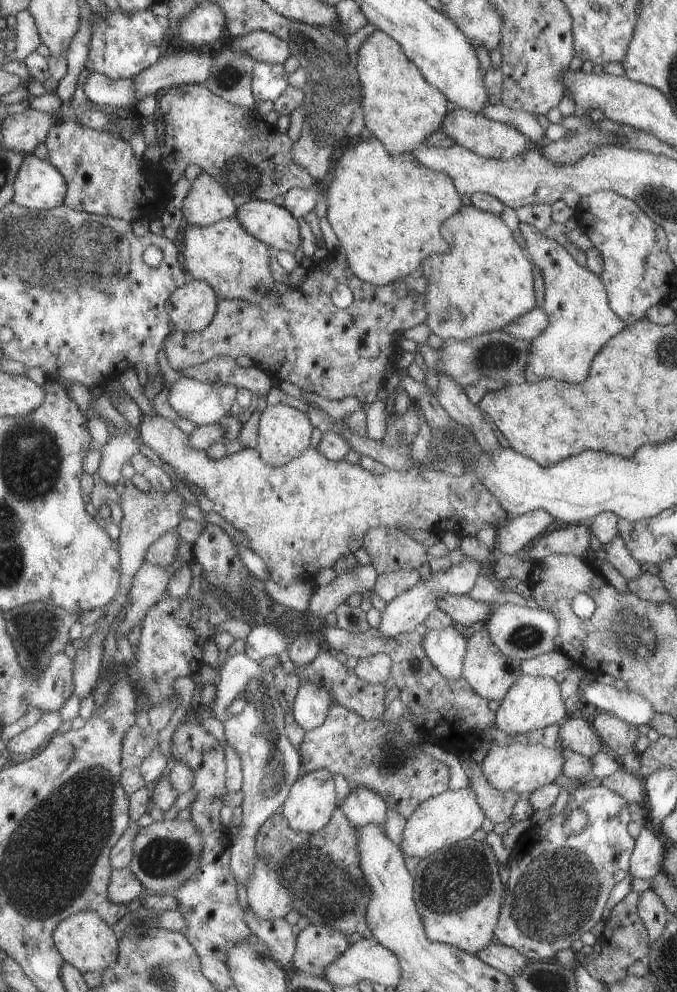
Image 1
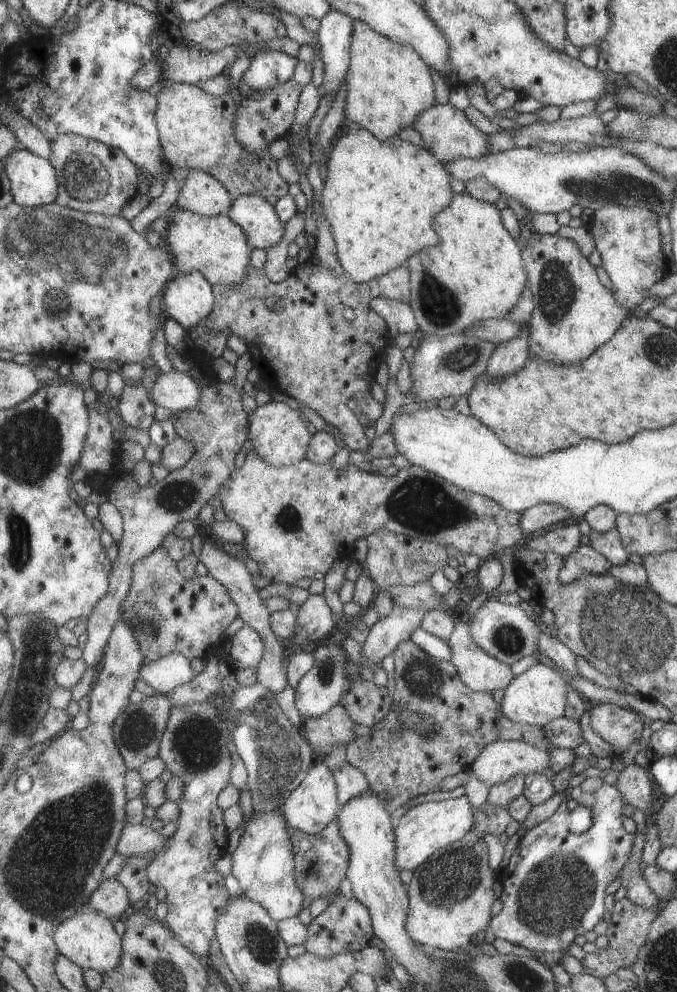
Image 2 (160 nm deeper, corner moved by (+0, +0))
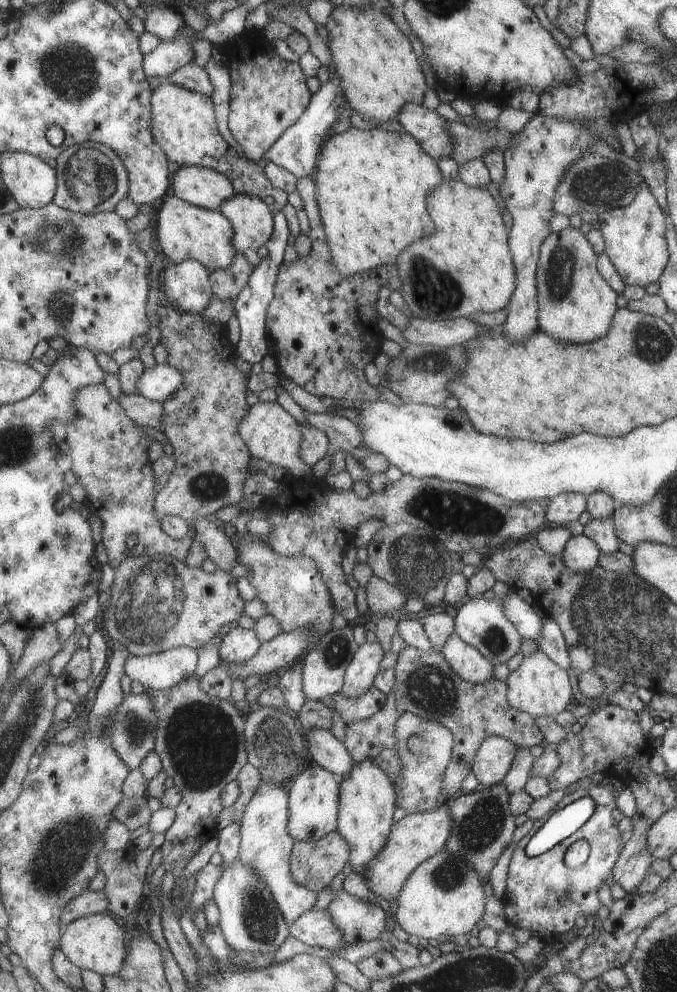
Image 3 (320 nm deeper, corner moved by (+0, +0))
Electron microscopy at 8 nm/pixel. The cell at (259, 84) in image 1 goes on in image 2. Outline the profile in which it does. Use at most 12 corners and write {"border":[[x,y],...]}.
{"border":[[261,48],[240,82],[257,93],[291,79],[294,57]]}

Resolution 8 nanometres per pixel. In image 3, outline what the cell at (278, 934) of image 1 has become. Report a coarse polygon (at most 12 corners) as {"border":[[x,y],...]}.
{"border":[[310,909],[288,925],[305,945],[341,950],[353,942],[327,910]]}

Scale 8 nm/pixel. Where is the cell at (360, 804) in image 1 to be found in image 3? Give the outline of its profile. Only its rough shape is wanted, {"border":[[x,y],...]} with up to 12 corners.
{"border":[[307,730],[312,763],[338,780],[353,762],[330,730]]}

